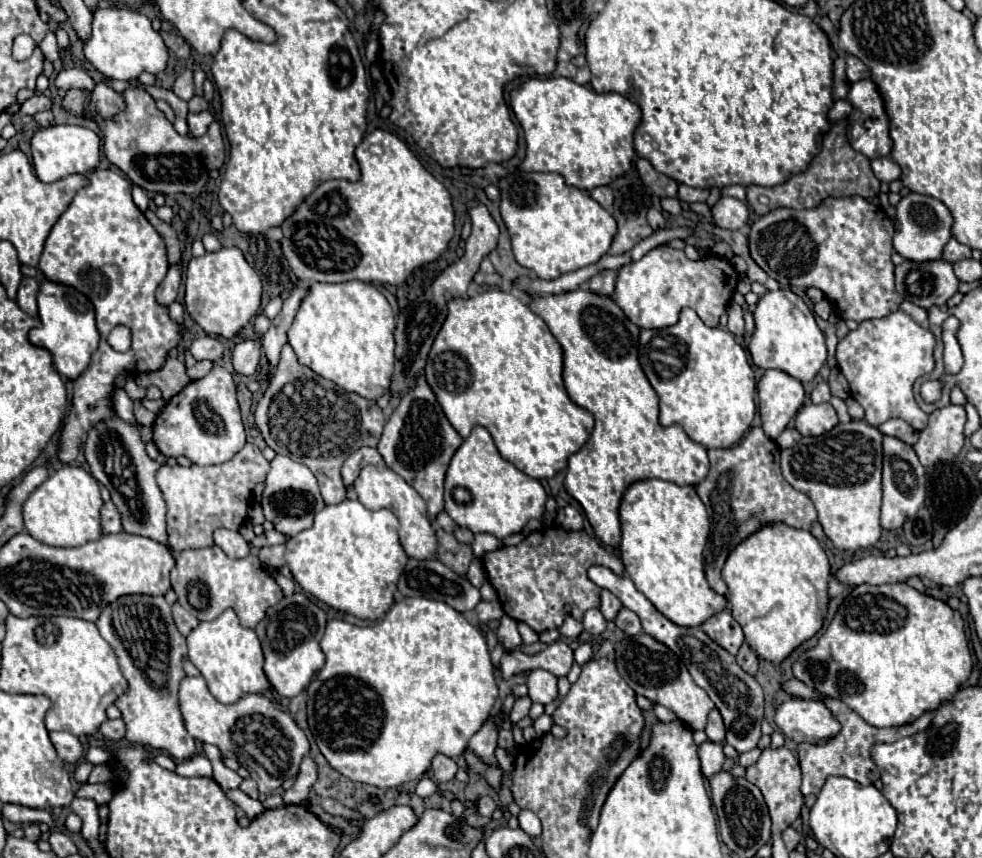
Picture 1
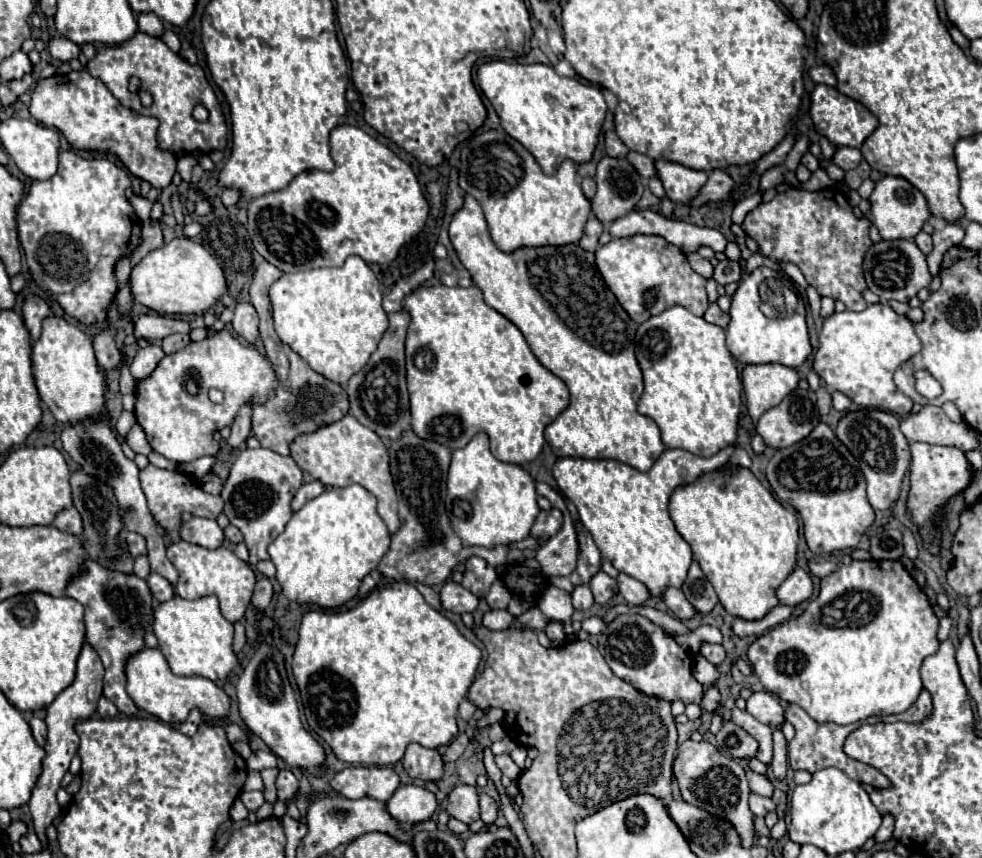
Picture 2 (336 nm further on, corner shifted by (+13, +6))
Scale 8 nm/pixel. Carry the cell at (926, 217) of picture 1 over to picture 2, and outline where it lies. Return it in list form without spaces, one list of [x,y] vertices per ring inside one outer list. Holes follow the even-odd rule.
[[[889,175],[881,177],[875,183],[875,189],[873,189],[869,201],[871,201],[871,221],[879,229],[881,239],[887,239],[887,241],[913,239],[931,215],[923,193],[903,177],[889,177]]]

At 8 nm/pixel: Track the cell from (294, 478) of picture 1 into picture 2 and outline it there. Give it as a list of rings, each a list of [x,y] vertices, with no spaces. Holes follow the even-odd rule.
[[[263,447],[241,449],[241,453],[237,455],[231,473],[223,485],[221,497],[225,501],[223,513],[227,515],[229,523],[239,527],[239,531],[243,533],[243,543],[249,549],[251,567],[255,567],[261,559],[269,559],[267,547],[279,533],[283,533],[285,525],[289,523],[293,515],[291,499],[301,485],[303,473],[291,457],[283,457]]]

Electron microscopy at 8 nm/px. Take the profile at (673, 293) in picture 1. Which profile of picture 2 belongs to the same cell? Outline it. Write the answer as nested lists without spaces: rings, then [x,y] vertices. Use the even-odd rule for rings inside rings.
[[[631,235],[623,239],[611,239],[607,245],[601,245],[595,251],[595,257],[597,269],[605,283],[637,325],[673,305],[681,305],[699,317],[703,317],[709,307],[705,293],[707,279],[691,269],[681,249],[659,235]]]

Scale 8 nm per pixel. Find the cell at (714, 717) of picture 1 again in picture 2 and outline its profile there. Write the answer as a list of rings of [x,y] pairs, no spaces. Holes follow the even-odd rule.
[[[715,685],[707,687],[707,689],[705,689],[705,695],[703,695],[703,707],[705,707],[707,711],[715,711],[715,709],[719,707],[719,701],[721,701],[721,695],[719,695],[717,687],[715,687]]]

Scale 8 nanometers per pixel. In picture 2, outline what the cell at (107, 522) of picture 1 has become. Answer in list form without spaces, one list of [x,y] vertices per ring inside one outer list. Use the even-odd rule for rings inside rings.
[[[75,507],[71,509],[63,509],[61,513],[57,513],[53,527],[61,529],[63,533],[71,533],[71,535],[81,535],[83,533],[83,523],[81,523],[81,515]]]

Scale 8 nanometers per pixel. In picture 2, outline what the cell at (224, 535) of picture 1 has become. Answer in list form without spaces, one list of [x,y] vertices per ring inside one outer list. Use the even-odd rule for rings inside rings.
[[[191,517],[189,521],[185,521],[181,525],[179,537],[181,541],[195,543],[205,549],[217,549],[225,539],[223,529],[217,525],[215,519],[203,519],[203,517]]]

